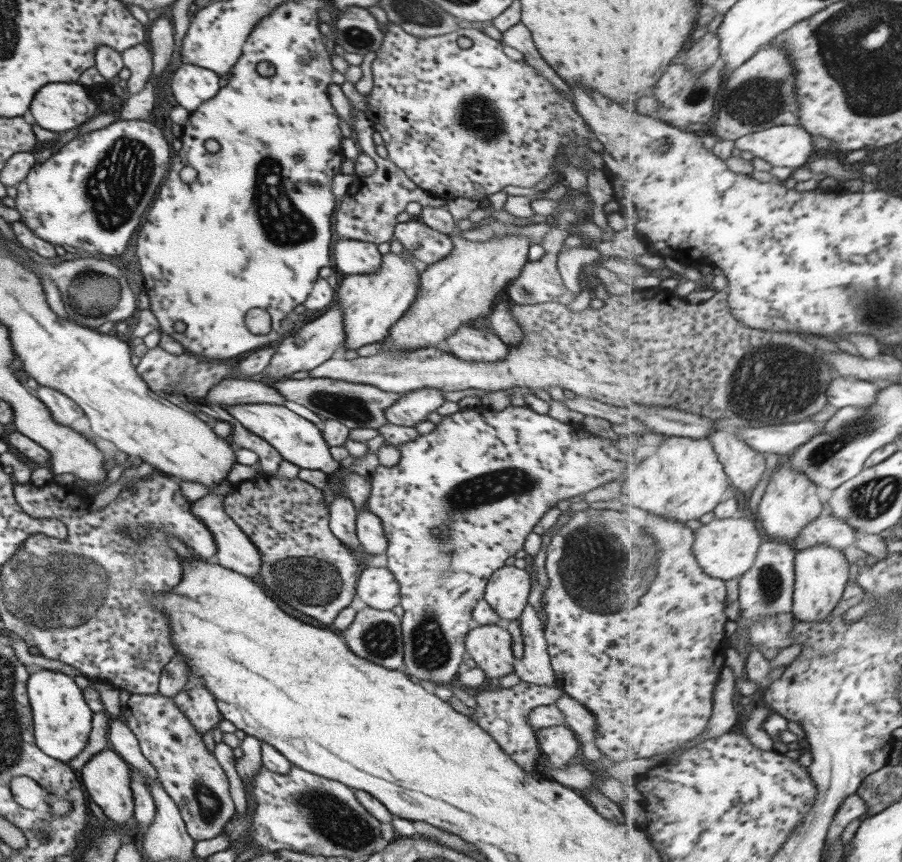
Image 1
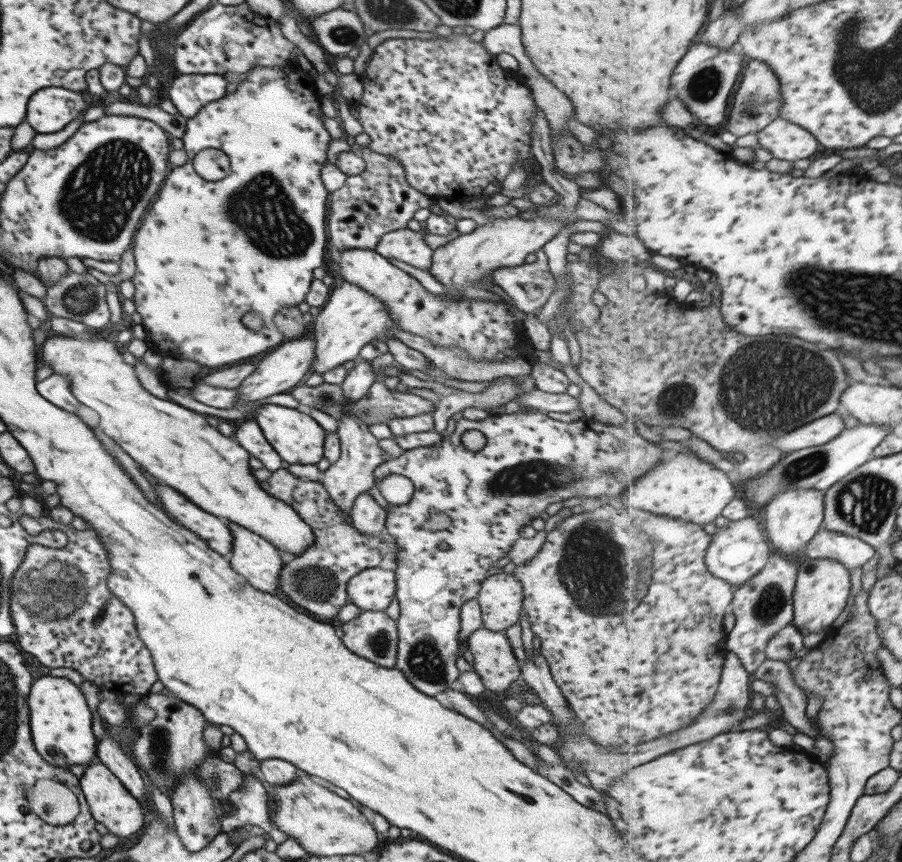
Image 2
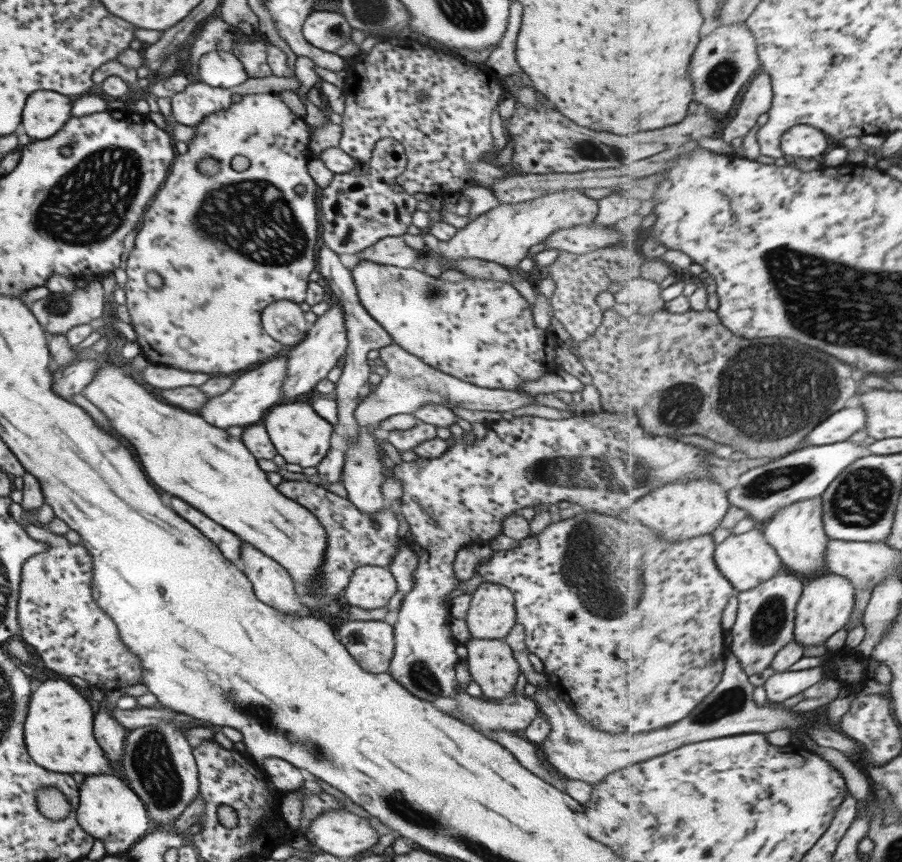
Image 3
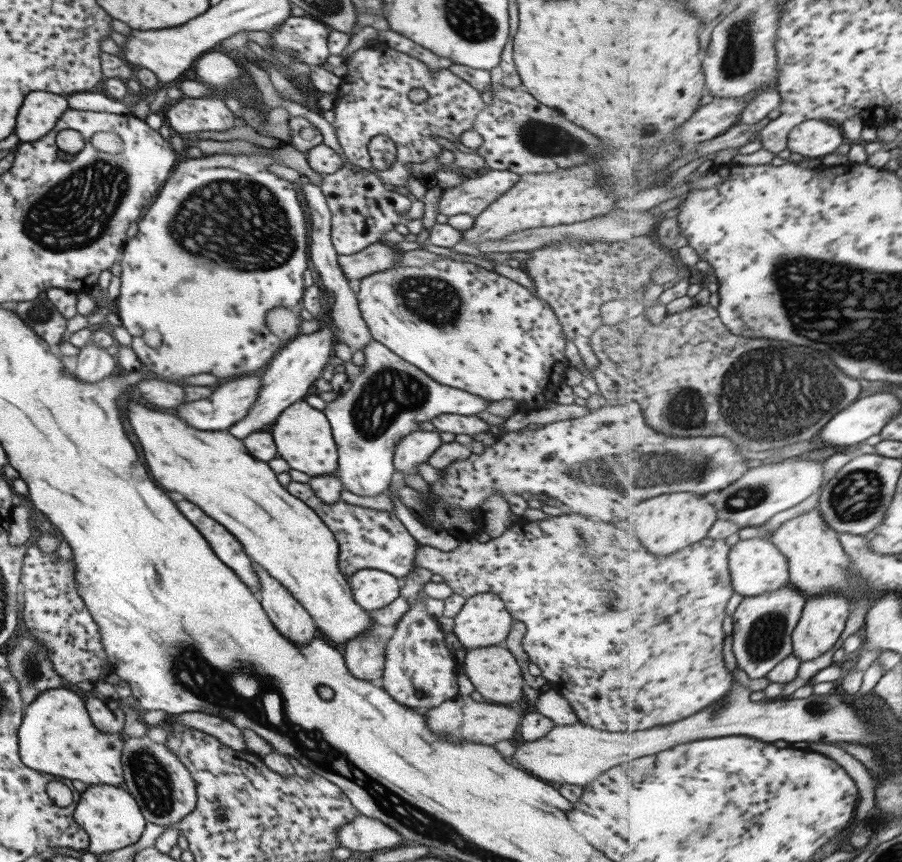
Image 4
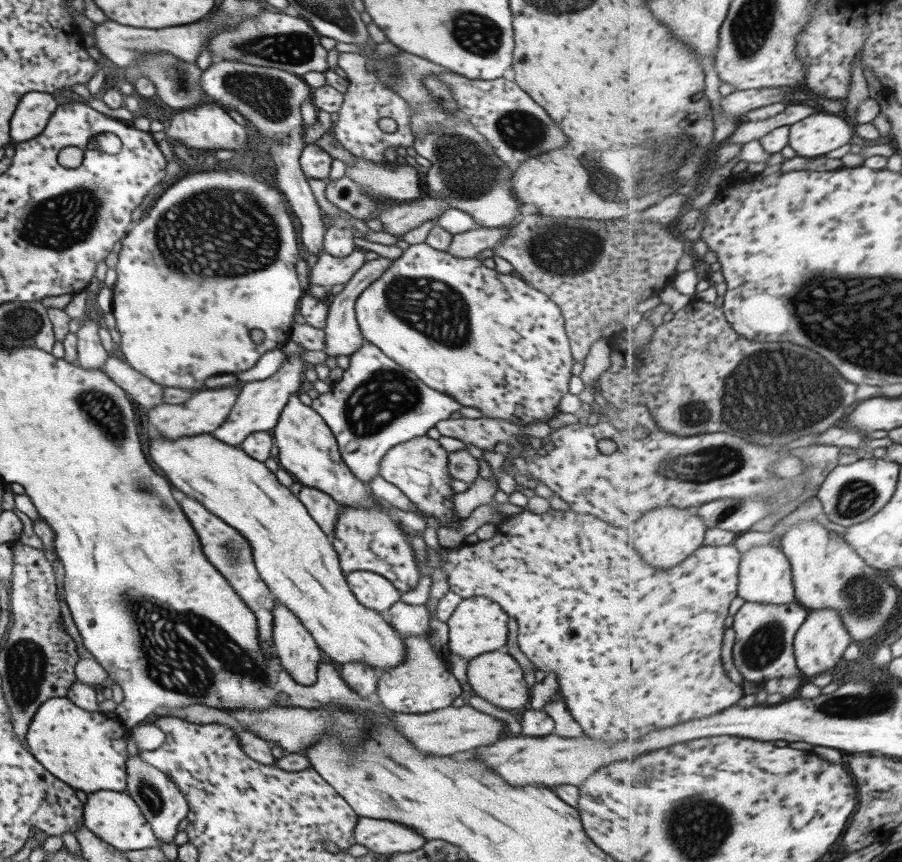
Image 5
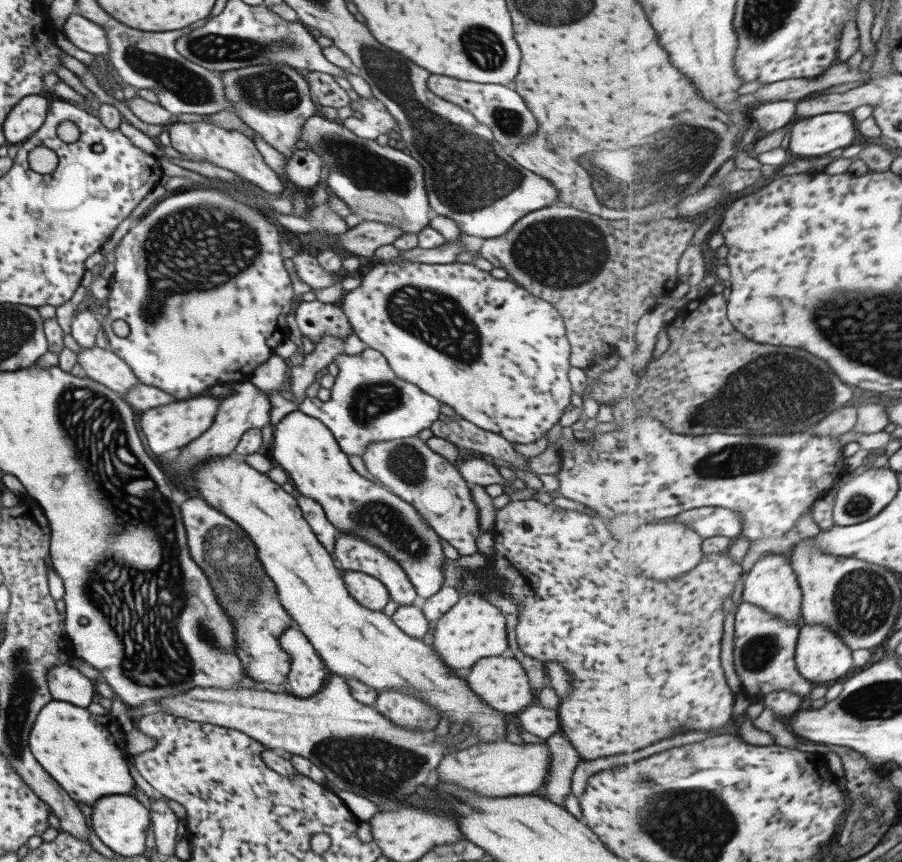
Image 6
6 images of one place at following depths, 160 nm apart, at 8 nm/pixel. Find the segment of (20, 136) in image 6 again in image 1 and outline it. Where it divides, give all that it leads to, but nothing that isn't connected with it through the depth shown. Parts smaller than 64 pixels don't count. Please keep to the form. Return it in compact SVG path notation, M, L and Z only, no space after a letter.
M79 82L41 86L28 109L36 125L59 134L95 116L93 97Z

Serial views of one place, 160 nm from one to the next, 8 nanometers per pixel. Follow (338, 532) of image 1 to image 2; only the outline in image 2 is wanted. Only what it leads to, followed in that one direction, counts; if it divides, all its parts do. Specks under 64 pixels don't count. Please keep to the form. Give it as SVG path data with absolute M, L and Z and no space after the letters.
M348 412L342 414L335 430L340 440L340 453L337 460L322 472L320 480L333 504L346 514L350 514L353 501L360 492L368 491L375 485L373 469L385 461L381 458L382 450L377 445L377 438L369 433L367 427L356 416Z

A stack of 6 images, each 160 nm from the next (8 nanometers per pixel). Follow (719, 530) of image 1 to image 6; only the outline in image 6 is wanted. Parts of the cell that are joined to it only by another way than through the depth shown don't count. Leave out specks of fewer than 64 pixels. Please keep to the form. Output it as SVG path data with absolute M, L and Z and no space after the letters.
M768 553L759 557L743 581L743 600L765 607L771 614L781 617L788 623L799 624L802 621L802 602L804 594L792 561L781 553Z

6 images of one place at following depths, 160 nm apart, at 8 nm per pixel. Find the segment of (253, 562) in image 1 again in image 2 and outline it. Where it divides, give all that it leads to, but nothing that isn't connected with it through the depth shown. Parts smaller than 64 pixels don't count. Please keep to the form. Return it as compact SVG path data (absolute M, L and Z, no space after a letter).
M223 520L223 523L233 537L229 554L226 556L233 572L240 574L253 588L277 596L278 572L283 560L280 552L269 542L259 538L257 534L249 532L250 530L244 526L239 526L228 520Z

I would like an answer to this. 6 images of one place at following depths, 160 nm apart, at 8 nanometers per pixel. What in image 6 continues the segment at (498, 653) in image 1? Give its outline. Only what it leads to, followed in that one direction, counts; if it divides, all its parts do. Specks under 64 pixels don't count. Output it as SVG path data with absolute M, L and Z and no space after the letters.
M499 655L480 658L467 670L469 674L464 680L467 680L468 687L494 710L511 716L535 702L535 693L528 683L527 675L519 661L513 657Z

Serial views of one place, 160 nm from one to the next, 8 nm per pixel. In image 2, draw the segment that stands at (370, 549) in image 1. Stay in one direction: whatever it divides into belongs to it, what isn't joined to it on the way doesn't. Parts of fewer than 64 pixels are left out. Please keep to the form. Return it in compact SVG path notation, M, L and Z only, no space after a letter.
M367 490L353 501L349 517L352 527L356 528L361 535L379 535L384 527L386 512L373 501Z

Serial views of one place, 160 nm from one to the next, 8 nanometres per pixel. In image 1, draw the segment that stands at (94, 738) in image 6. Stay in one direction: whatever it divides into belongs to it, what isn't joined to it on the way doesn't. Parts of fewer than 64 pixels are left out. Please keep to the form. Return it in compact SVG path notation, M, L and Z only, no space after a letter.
M39 669L28 676L27 696L31 706L35 744L43 754L66 764L85 748L90 734L92 712L71 676L47 669Z

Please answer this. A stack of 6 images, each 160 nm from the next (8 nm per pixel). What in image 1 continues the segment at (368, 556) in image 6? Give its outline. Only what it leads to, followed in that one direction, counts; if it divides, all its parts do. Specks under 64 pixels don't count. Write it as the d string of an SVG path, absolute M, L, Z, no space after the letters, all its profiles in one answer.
M262 474L234 485L232 492L222 499L222 505L225 514L258 550L261 559L258 574L265 590L277 596L289 608L321 624L331 624L339 612L353 600L354 586L361 570L365 568L365 562L361 560L361 550L349 550L331 534L328 529L328 508L322 503L323 496L324 491L297 477L285 479Z

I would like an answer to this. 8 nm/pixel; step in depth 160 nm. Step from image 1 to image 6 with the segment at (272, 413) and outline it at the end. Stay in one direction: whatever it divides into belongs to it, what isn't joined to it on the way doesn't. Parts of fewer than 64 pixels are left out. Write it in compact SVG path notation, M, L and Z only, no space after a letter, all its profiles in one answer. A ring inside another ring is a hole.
M272 354L264 363L255 367L250 374L248 381L254 384L258 390L273 390L279 393L283 388L283 378L289 369L289 364L284 358ZM291 411L273 429L271 461L287 474L299 494L317 501L339 534L359 536L367 544L378 546L405 571L416 595L429 598L442 587L441 570L445 560L439 537L421 519L418 512L385 487L361 477L349 465L331 431L317 418Z

